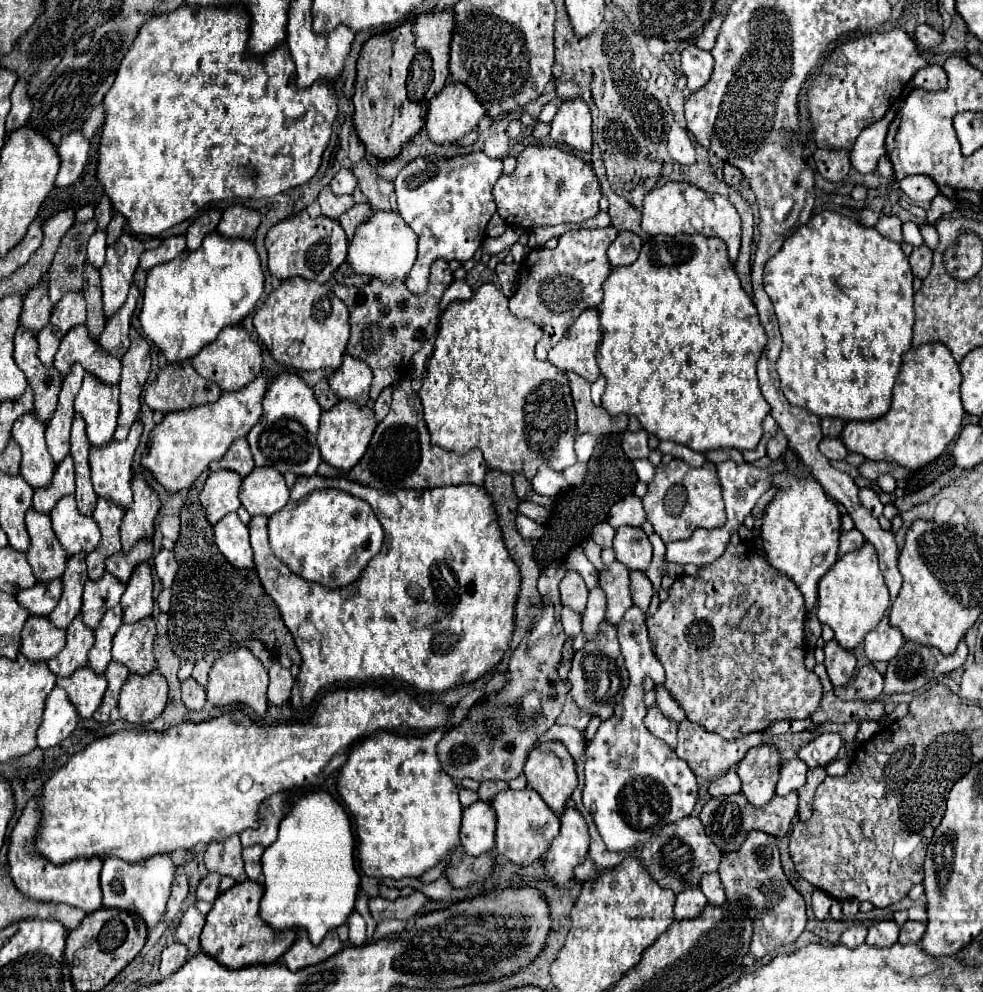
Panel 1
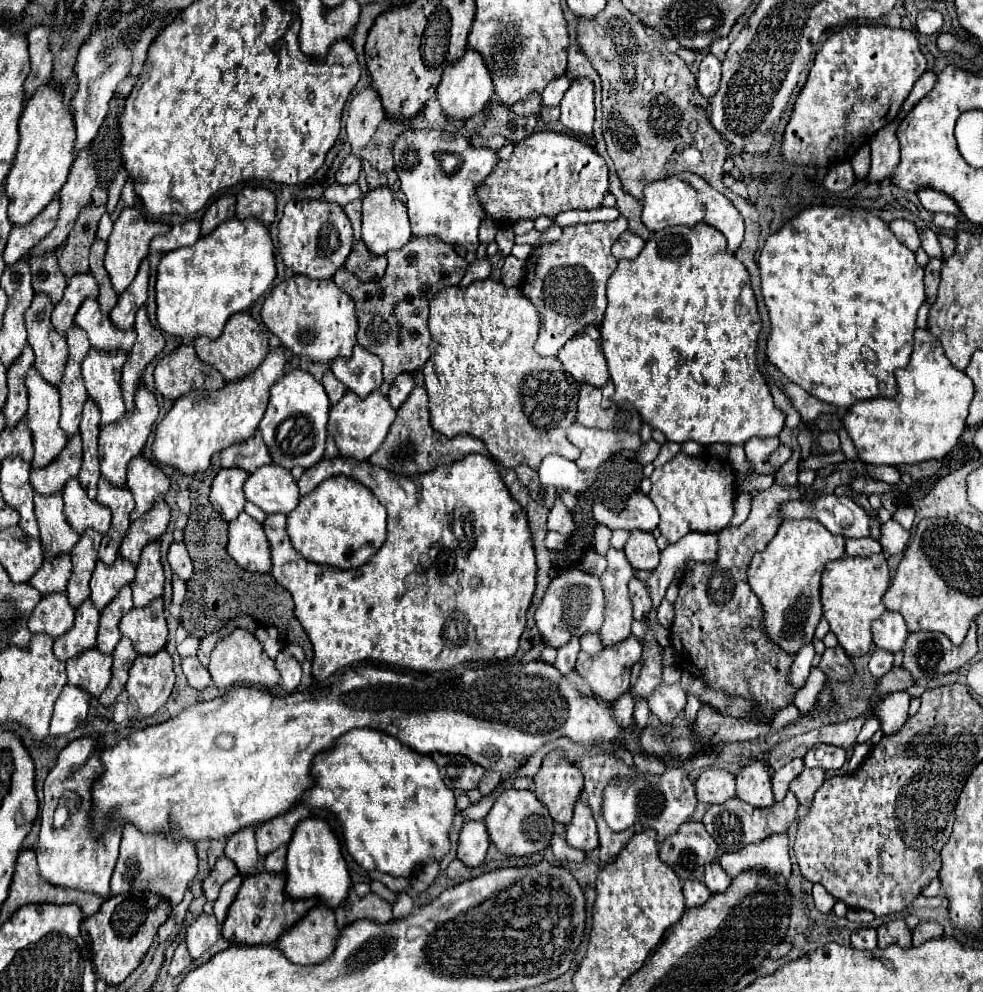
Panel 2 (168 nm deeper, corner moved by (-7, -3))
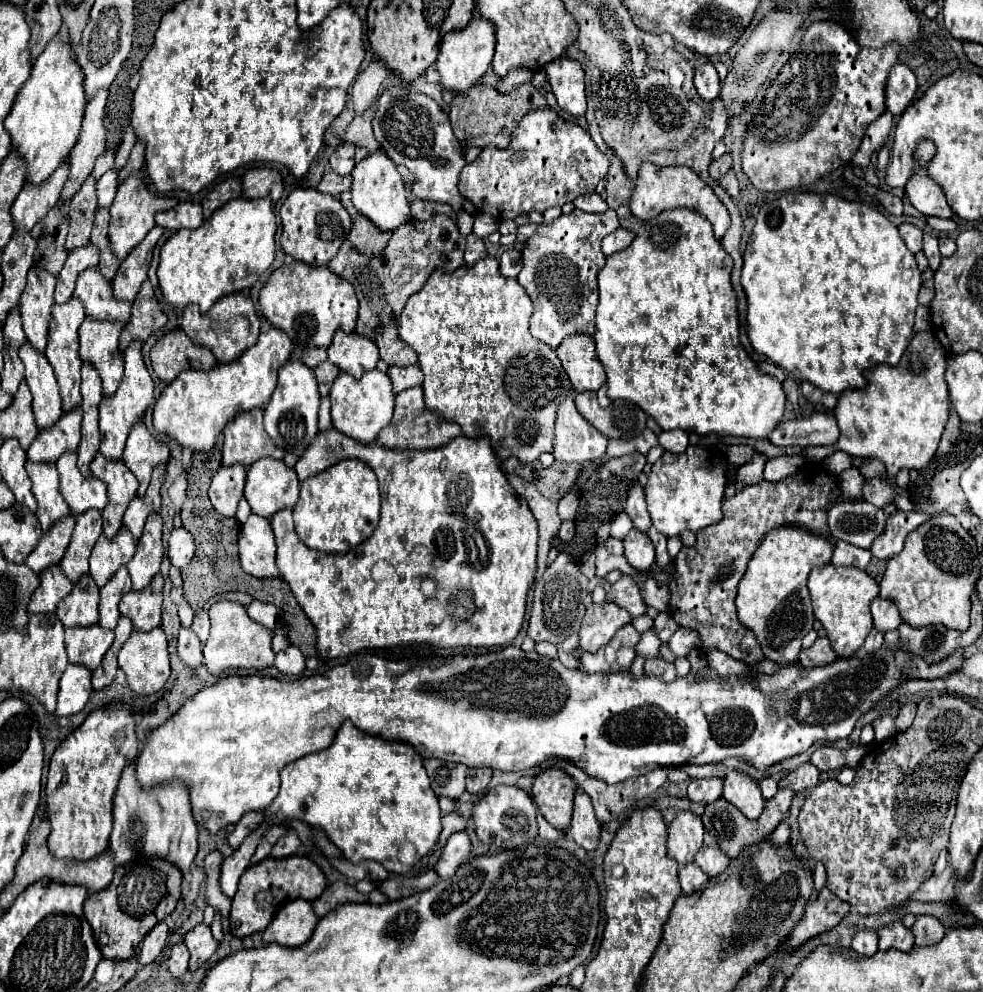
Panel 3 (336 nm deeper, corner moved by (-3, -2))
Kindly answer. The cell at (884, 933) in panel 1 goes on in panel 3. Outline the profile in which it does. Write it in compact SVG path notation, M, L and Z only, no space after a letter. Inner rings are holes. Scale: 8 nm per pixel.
M893 921L885 927L881 927L877 933L879 933L879 949L881 951L897 949L897 951L909 953L915 947L913 933L909 929L905 929L905 925L901 921Z

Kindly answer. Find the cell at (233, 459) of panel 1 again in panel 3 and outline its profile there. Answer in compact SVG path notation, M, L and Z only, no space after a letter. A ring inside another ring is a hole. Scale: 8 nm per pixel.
M251 409L235 415L235 419L223 427L223 435L223 465L239 463L249 467L261 457L285 457L285 451L277 447L263 429L263 409Z

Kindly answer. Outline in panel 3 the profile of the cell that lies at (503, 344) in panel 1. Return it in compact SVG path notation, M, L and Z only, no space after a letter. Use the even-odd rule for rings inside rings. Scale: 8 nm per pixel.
M487 255L485 259L479 259L473 267L467 267L467 265L461 265L457 271L451 271L451 273L445 273L445 271L433 271L431 277L427 279L427 283L423 285L421 291L417 291L415 295L409 297L403 313L401 313L401 319L399 319L399 337L409 343L415 351L417 351L417 357L419 357L419 367L421 371L425 373L425 381L423 381L423 391L425 391L425 403L429 409L435 409L439 411L441 415L445 415L445 419L451 419L455 421L463 433L467 437L481 437L481 435L487 435L493 443L493 451L499 459L507 459L507 457L517 457L519 461L523 463L531 463L531 461L537 461L541 453L545 451L551 451L551 439L553 439L553 425L555 425L555 407L563 401L563 395L567 395L567 391L571 389L571 383L569 383L569 377L565 373L565 369L561 367L561 361L557 359L555 351L535 339L531 333L529 333L529 317L531 317L531 311L533 311L533 303L529 299L529 295L525 293L525 289L519 285L517 279L509 279L509 277L503 277L499 273L499 261L491 255Z

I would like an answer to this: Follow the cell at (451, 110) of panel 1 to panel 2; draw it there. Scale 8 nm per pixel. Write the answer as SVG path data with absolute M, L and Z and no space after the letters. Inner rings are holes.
M467 50L463 54L463 58L455 64L449 64L449 68L443 74L443 80L437 88L437 100L441 104L443 114L447 116L449 122L459 120L465 122L475 114L481 114L483 108L487 108L489 100L493 96L493 84L491 84L491 76L483 64L483 58L477 52Z

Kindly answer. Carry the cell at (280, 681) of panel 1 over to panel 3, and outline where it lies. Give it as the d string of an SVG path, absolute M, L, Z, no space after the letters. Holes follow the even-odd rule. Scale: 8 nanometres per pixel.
M289 645L275 655L275 667L285 675L299 675L305 669L305 657L299 647Z

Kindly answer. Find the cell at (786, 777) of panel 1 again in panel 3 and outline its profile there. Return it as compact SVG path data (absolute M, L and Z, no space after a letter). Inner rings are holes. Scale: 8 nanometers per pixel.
M765 777L765 779L759 783L761 793L763 793L763 799L771 799L771 797L775 797L775 793L777 793L777 789L779 789L777 779L779 779L779 777Z

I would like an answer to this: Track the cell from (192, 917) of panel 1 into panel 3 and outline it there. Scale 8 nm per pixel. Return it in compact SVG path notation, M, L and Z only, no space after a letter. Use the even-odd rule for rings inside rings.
M199 923L195 929L191 929L185 935L185 945L187 945L189 953L191 953L191 961L189 961L191 971L199 969L217 951L217 941L213 939L211 929L207 925L203 925L203 923Z

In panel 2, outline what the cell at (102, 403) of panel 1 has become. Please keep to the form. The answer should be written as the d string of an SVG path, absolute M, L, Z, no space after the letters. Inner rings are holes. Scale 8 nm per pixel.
M89 350L83 360L83 380L89 398L101 410L101 426L113 424L125 416L125 404L121 396L121 370L127 356L115 352L115 356L103 356L103 352Z

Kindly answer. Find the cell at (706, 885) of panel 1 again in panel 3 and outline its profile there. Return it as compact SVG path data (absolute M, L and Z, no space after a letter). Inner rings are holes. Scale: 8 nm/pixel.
M701 847L701 851L695 855L695 863L709 875L709 877L717 877L721 875L727 865L729 865L729 857L725 855L723 849L719 847Z

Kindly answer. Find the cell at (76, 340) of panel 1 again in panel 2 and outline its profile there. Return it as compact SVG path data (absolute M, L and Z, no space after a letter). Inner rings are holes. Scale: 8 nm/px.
M85 300L83 308L79 308L75 316L75 326L79 326L89 342L91 348L99 352L131 352L135 342L135 332L119 332L117 328L111 328L109 316L103 316L99 312L97 300Z

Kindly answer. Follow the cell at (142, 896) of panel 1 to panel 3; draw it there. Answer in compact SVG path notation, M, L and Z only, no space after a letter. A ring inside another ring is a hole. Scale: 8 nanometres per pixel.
M137 759L123 769L113 799L113 831L109 845L115 853L115 867L139 859L139 851L143 851L143 857L171 859L187 873L197 855L197 821L191 813L189 789L179 779L145 789L135 777L135 763Z

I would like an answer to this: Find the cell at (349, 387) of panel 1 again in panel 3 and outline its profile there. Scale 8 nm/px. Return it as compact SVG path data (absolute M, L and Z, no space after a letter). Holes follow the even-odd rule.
M337 331L329 347L329 361L335 363L341 371L353 377L361 377L365 371L375 369L379 351L365 335Z

